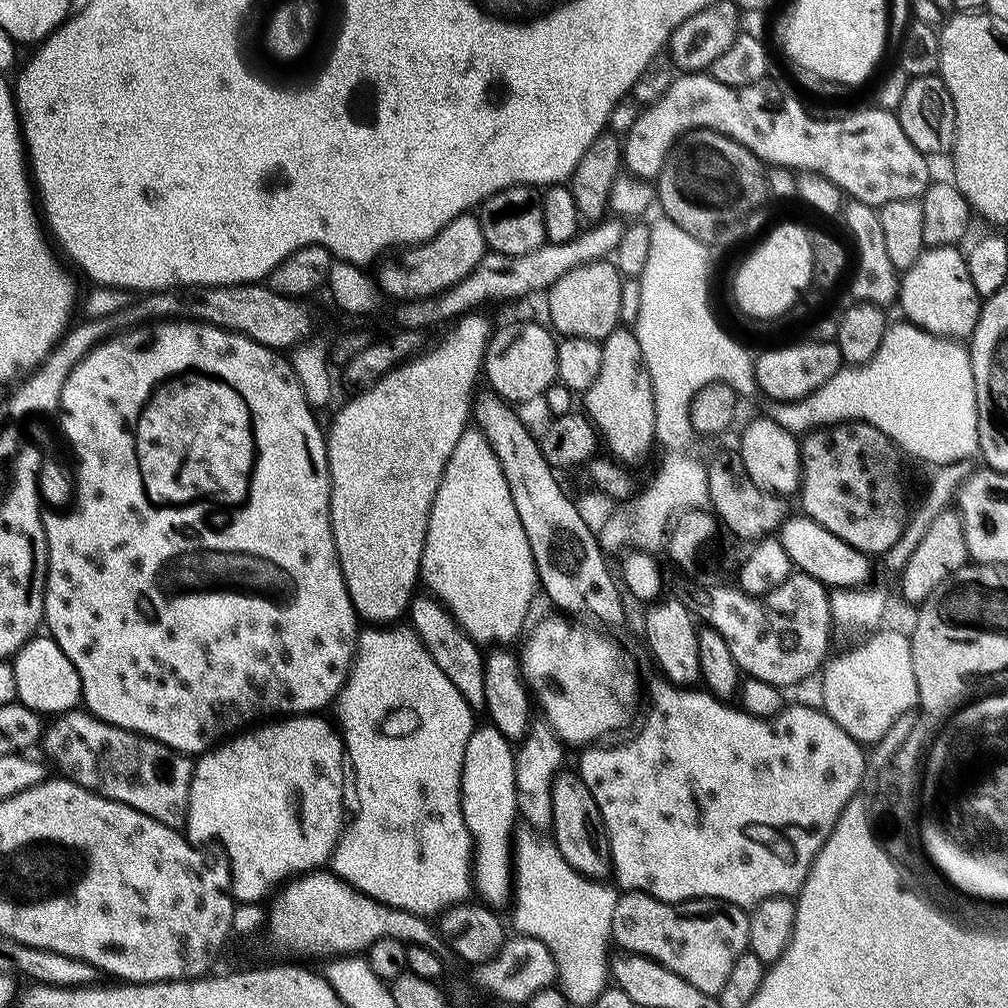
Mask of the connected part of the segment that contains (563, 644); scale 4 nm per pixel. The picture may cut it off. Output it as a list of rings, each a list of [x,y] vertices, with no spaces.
[[[555,614],[556,616],[548,616],[545,620],[540,620],[536,625],[531,625],[530,631],[523,637],[524,645],[518,649],[518,659],[520,663],[520,673],[523,676],[524,683],[530,686],[531,693],[534,695],[535,703],[540,703],[543,719],[550,722],[550,726],[559,734],[560,739],[565,745],[580,744],[579,746],[587,745],[589,742],[596,742],[599,736],[608,736],[611,732],[620,732],[632,720],[632,715],[636,712],[636,699],[640,696],[640,680],[636,677],[636,664],[632,661],[632,656],[628,652],[620,652],[620,644],[616,640],[611,640],[604,631],[599,627],[587,628],[584,624],[575,624],[575,619],[569,618],[564,614]]]

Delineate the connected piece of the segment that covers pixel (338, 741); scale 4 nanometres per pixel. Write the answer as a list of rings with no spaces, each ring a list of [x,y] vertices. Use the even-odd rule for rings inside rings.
[[[292,714],[287,718],[277,719],[275,722],[261,723],[251,730],[241,731],[239,734],[233,735],[231,738],[225,739],[223,742],[209,748],[207,752],[203,753],[195,761],[192,769],[192,781],[190,782],[188,817],[184,823],[186,835],[197,846],[204,846],[207,840],[217,840],[224,847],[224,852],[228,855],[226,860],[230,865],[232,894],[239,903],[254,904],[263,901],[264,895],[267,897],[273,889],[283,885],[289,878],[299,877],[301,874],[307,874],[319,869],[321,866],[327,865],[331,861],[332,851],[336,849],[336,843],[340,841],[340,833],[346,827],[346,815],[344,816],[346,753],[344,751],[344,741],[337,725],[331,719],[328,719],[329,721],[323,720],[322,717],[323,715],[320,714]]]

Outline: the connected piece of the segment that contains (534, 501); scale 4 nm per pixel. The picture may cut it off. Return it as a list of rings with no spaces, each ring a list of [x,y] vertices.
[[[480,390],[472,401],[471,419],[475,421],[484,437],[490,442],[498,462],[502,466],[502,474],[506,474],[506,486],[510,486],[510,498],[514,498],[514,510],[518,510],[518,518],[522,518],[522,526],[526,530],[526,538],[530,542],[530,550],[536,563],[536,577],[539,587],[557,604],[564,614],[581,612],[584,616],[593,616],[601,625],[620,624],[624,620],[624,600],[621,585],[617,577],[608,569],[606,553],[600,547],[600,541],[594,528],[584,521],[580,508],[564,493],[562,485],[556,481],[557,473],[546,462],[540,449],[540,441],[516,417],[516,412],[509,401],[502,399],[491,390]]]

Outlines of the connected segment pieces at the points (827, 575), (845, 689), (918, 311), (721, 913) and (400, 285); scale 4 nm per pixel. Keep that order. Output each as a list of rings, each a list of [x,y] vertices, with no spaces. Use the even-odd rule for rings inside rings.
[[[792,514],[778,529],[780,540],[786,554],[797,571],[810,574],[828,588],[854,588],[865,585],[872,570],[871,559],[862,551],[856,551],[824,526],[818,525],[809,516]]]
[[[879,629],[875,633],[858,646],[836,657],[833,655],[820,672],[821,709],[859,744],[875,744],[898,718],[902,718],[902,714],[913,711],[918,704],[911,639],[903,631]]]
[[[956,246],[947,248],[928,248],[900,276],[898,305],[904,311],[907,323],[934,334],[951,338],[957,342],[971,337],[974,326],[980,317],[982,297],[970,282],[968,261],[963,251]]]
[[[625,891],[618,896],[614,907],[611,943],[615,947],[618,946],[633,956],[646,956],[650,960],[656,960],[666,970],[674,970],[678,978],[686,978],[690,986],[698,986],[698,990],[715,997],[719,997],[722,986],[726,986],[726,978],[730,975],[734,962],[748,951],[749,938],[748,912],[725,900],[683,900],[671,904],[654,898],[649,892]]]
[[[475,215],[455,216],[438,234],[423,244],[408,246],[397,260],[383,261],[384,269],[378,275],[378,284],[383,295],[397,296],[397,301],[415,300],[433,296],[466,278],[474,266],[486,255],[482,226]]]

